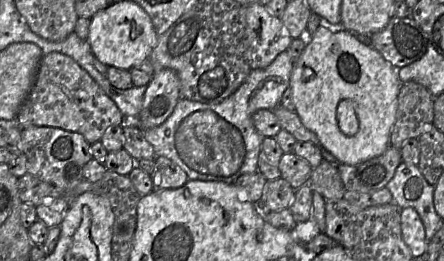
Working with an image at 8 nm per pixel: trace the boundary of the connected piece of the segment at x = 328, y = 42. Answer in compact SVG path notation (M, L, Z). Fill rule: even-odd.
M320 26L307 42L290 77L295 112L303 125L317 136L325 150L350 166L378 157L390 146L400 84L397 68L369 43L363 43L349 31L336 33ZM341 101L351 102L355 109L358 131L353 136L346 136L339 129L336 111Z

